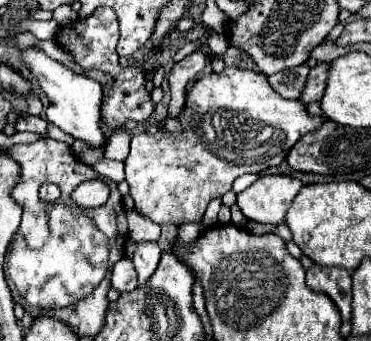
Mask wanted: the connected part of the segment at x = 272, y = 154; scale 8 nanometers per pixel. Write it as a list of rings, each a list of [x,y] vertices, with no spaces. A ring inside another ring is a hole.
[[[226,67],[222,73],[210,73],[198,79],[186,93],[186,103],[176,117],[182,125],[178,133],[134,133],[130,141],[130,153],[124,161],[126,183],[130,185],[130,195],[136,203],[136,211],[154,223],[200,223],[208,203],[214,197],[222,197],[230,191],[232,181],[246,173],[260,173],[268,167],[280,165],[292,145],[308,131],[318,129],[324,117],[310,117],[304,103],[298,99],[280,99],[268,87],[266,75],[250,69]]]

